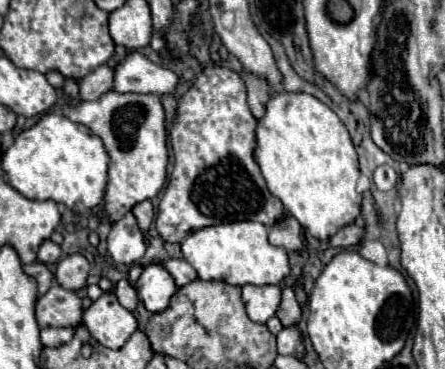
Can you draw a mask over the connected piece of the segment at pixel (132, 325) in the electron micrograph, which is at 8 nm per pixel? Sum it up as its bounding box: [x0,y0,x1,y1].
[84,293,138,349]

